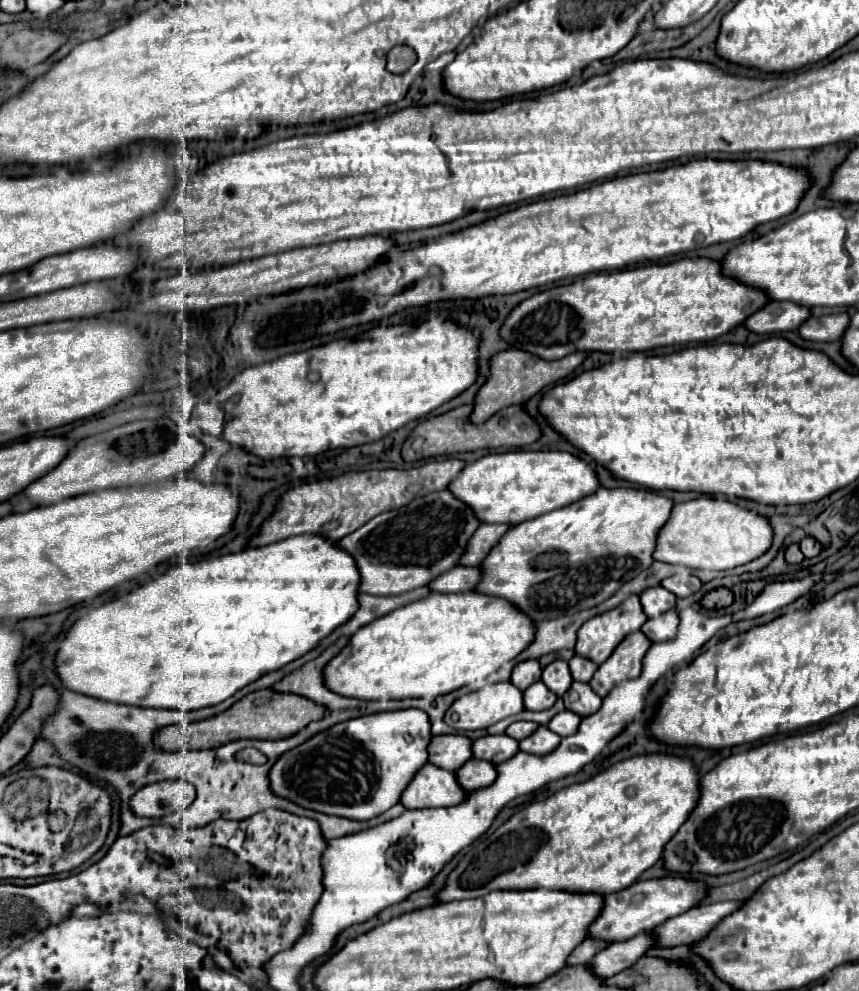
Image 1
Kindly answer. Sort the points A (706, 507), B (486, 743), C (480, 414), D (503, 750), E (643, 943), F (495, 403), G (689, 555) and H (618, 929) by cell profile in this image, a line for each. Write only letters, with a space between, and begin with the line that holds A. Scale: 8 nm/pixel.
A G
B D
C F
E
H

